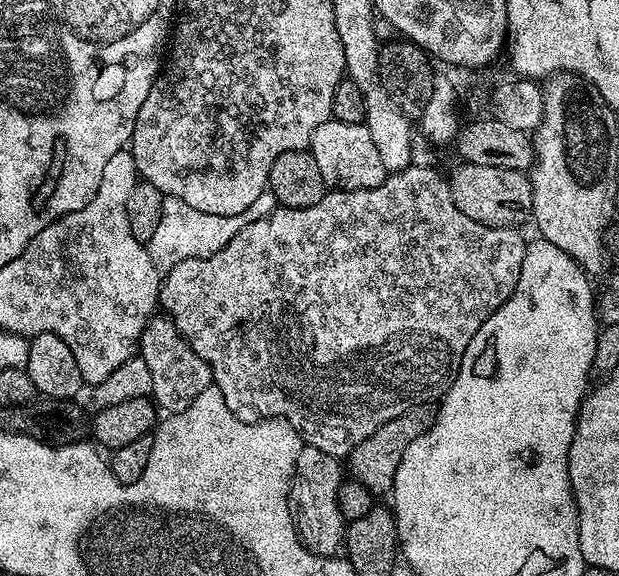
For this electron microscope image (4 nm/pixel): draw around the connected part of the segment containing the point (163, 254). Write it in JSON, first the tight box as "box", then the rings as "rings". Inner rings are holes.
{"box":[145,192,276,272],"rings":[[[264,192],[257,196],[257,200],[253,200],[253,204],[249,204],[249,208],[245,208],[245,212],[237,216],[213,216],[209,212],[197,212],[197,208],[189,208],[185,200],[164,197],[161,224],[157,224],[157,232],[153,232],[153,236],[145,245],[155,267],[160,272],[166,272],[181,264],[181,260],[213,256],[213,252],[225,248],[225,244],[229,244],[229,240],[233,240],[233,236],[237,236],[237,232],[241,232],[245,224],[265,217],[276,209],[276,206],[274,196]]]}

